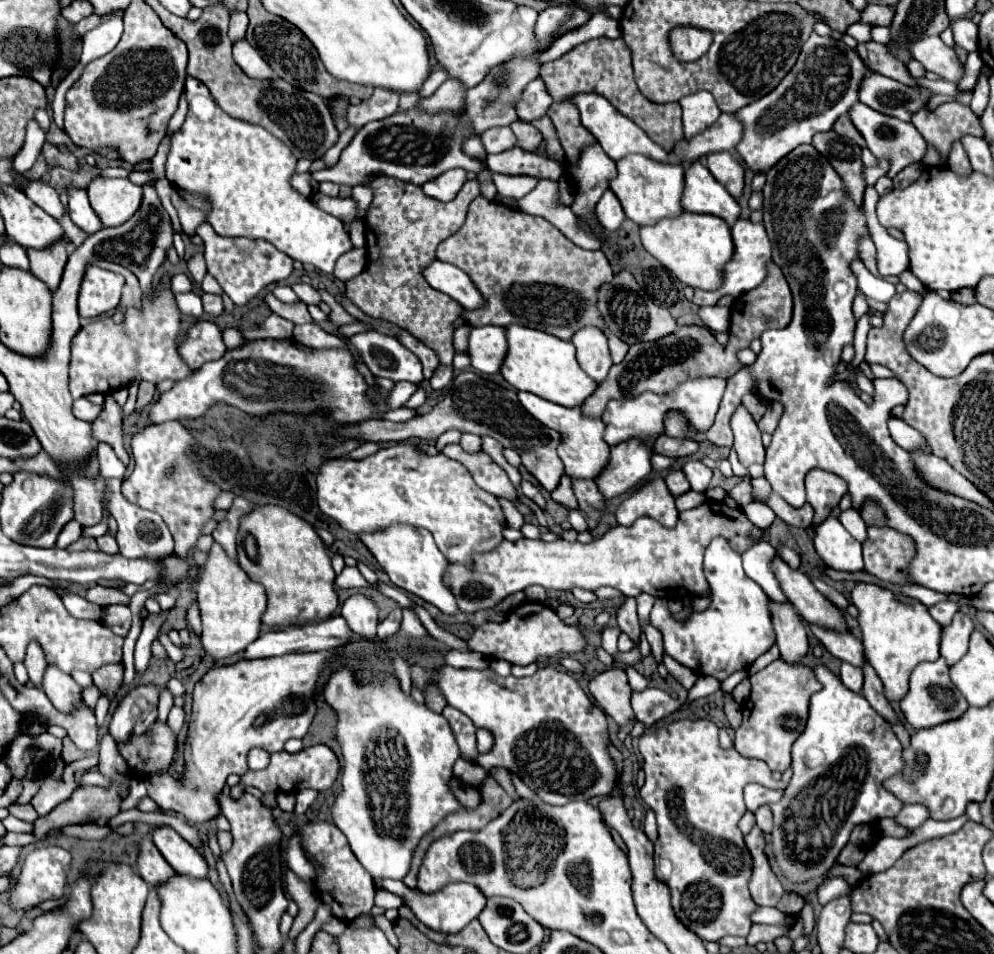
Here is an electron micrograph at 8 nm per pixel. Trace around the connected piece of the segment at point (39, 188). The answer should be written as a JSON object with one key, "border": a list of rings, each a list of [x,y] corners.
{"border":[[[31,180],[23,192],[25,192],[37,206],[41,206],[47,214],[51,214],[53,218],[57,218],[57,220],[63,218],[63,214],[65,214],[65,206],[61,204],[59,194],[55,192],[55,188],[51,188],[49,184]]]}

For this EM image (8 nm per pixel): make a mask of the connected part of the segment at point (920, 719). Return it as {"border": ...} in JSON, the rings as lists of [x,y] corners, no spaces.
{"border":[[[941,658],[935,662],[923,662],[913,670],[911,680],[909,680],[909,692],[901,700],[901,712],[905,716],[905,722],[917,730],[931,728],[931,726],[937,726],[937,724],[947,722],[947,720],[955,720],[967,708],[969,708],[967,700],[953,686],[953,682],[949,678],[949,666]]]}

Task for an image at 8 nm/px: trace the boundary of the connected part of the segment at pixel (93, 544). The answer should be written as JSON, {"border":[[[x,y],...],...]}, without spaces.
{"border":[[[81,537],[77,542],[67,547],[67,551],[83,551],[83,550],[98,550],[97,542],[94,538]]]}

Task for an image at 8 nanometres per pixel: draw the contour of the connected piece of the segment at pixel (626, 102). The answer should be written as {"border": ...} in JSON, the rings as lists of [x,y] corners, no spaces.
{"border":[[[603,36],[603,38],[581,42],[567,54],[563,54],[561,58],[549,64],[543,64],[539,76],[545,80],[545,86],[555,102],[569,100],[573,94],[577,96],[581,92],[595,92],[595,94],[605,96],[621,114],[633,120],[653,142],[663,146],[667,152],[673,152],[675,144],[683,140],[681,106],[677,102],[655,104],[641,94],[633,78],[631,52],[623,38]]]}

